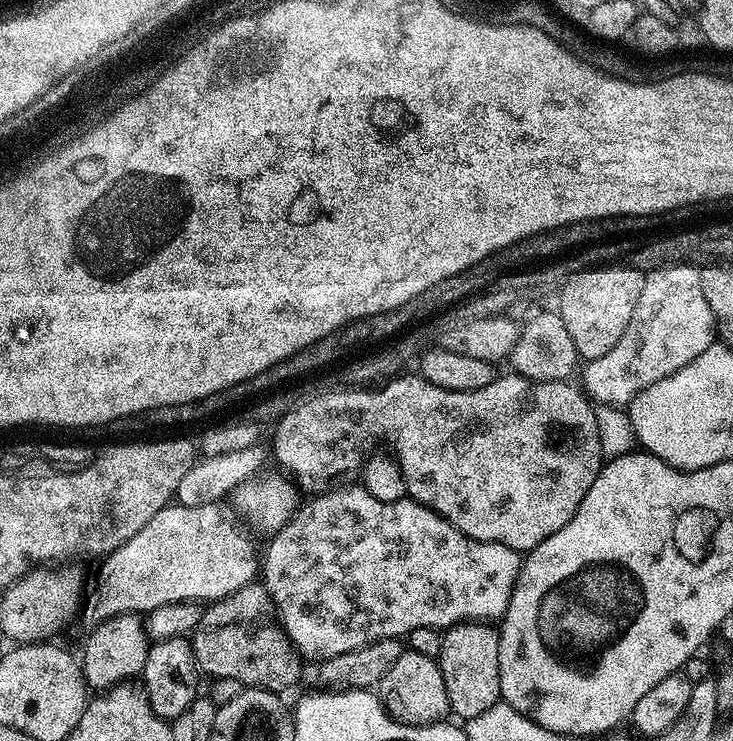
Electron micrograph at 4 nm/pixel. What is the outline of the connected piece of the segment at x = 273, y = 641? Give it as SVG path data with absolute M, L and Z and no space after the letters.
M253 582L246 585L242 590L230 594L225 600L209 603L207 607L201 611L200 621L198 622L196 629L192 632L190 643L192 645L192 653L196 659L197 669L199 669L203 675L205 672L205 674L208 675L208 678L215 678L218 680L221 680L222 678L238 678L240 684L249 688L266 688L269 692L280 694L283 693L283 688L290 687L300 676L300 663L302 663L302 657L300 653L297 652L296 647L290 642L290 638L285 634L283 628L280 627L276 608L272 604L271 598L268 597L267 592L265 592L263 583L260 582Z

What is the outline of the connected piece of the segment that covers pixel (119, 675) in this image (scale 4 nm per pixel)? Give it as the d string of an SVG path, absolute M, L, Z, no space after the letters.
M137 613L111 616L93 628L96 629L89 634L88 641L84 644L84 656L82 655L84 682L89 689L109 690L143 673L150 641L144 629L144 621Z

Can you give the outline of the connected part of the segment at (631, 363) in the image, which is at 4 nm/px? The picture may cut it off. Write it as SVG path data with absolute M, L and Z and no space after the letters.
M681 262L671 266L658 266L644 277L642 295L634 306L631 322L626 326L626 334L618 338L618 342L602 358L587 361L584 368L585 393L600 406L627 406L631 404L638 392L654 386L656 382L682 370L702 350L706 350L714 342L714 317L706 297L701 297L695 285L694 271L691 263Z

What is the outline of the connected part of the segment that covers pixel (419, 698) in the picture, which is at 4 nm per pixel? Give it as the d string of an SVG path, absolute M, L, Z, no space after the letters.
M404 650L401 657L386 670L378 685L378 695L388 715L393 716L399 724L438 724L450 712L446 682L439 663L426 658L426 654L411 650Z

